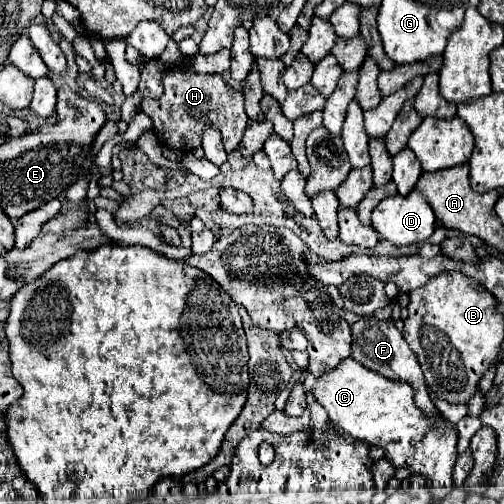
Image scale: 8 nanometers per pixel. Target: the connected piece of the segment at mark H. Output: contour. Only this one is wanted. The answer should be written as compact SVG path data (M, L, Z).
M170 67L164 77L164 95L160 99L142 99L140 111L152 119L152 131L160 145L176 151L194 151L202 147L202 135L208 127L216 127L222 135L222 145L230 153L238 147L246 131L246 113L242 93L232 89L222 75L190 73L180 67Z

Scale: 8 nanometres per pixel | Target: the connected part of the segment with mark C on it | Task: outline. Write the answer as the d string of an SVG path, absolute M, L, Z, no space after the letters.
M346 357L338 367L326 371L320 377L306 375L304 391L312 393L314 399L328 411L334 427L364 441L370 447L382 447L384 459L394 467L408 467L412 475L420 475L430 481L432 503L446 497L453 488L452 469L458 457L456 441L458 433L446 423L442 431L432 427L432 423L414 405L414 391L408 383L388 381L386 377L362 367L356 359Z

